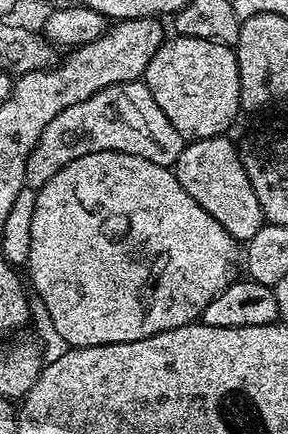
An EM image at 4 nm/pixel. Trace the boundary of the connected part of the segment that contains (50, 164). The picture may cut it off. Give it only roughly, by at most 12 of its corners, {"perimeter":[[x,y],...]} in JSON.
{"perimeter":[[146,82],[109,85],[45,125],[25,183],[98,151],[174,168],[184,146]]}

